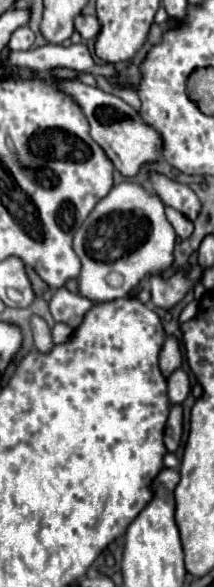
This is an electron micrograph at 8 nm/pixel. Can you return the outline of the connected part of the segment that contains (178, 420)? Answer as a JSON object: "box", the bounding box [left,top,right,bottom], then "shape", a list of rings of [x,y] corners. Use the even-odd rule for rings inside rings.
{"box":[164,404,182,452],"shape":[[[176,404],[170,410],[166,432],[164,432],[164,444],[166,444],[168,452],[176,452],[180,438],[182,438],[182,406]]]}

